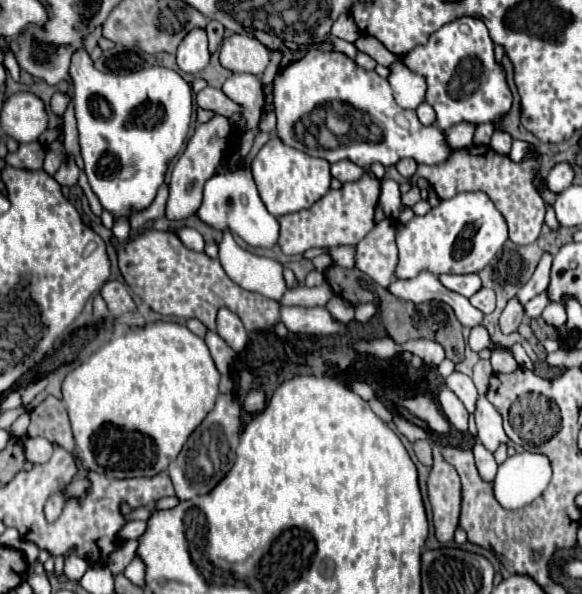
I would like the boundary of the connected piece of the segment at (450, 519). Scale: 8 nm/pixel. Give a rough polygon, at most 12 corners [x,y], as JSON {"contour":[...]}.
{"contour":[[434,445],[428,477],[438,541],[452,541],[460,477]]}

